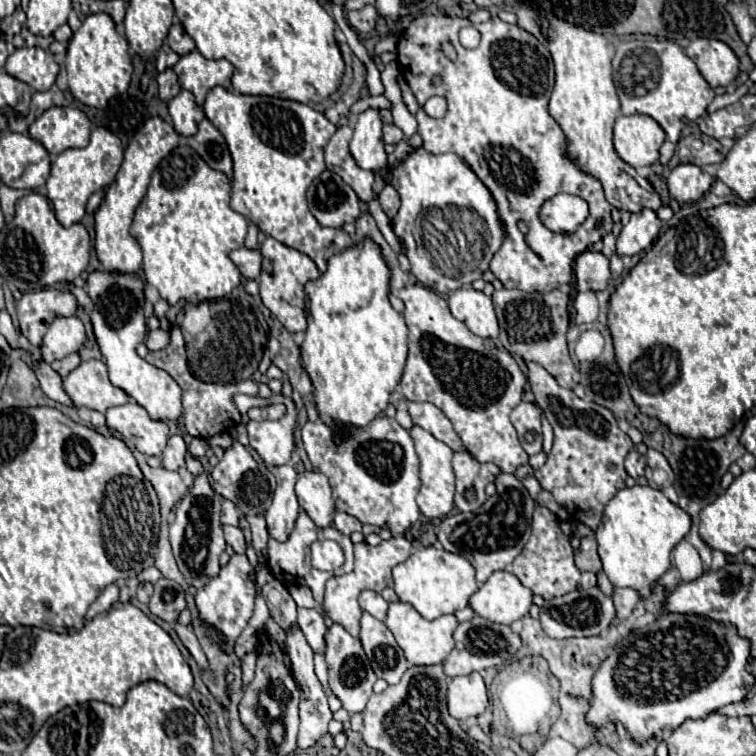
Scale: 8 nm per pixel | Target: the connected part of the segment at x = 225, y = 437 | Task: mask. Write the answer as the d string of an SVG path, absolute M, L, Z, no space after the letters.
M219 433L211 437L208 442L211 447L218 446L225 451L225 449L229 449L233 445L235 440L228 433Z

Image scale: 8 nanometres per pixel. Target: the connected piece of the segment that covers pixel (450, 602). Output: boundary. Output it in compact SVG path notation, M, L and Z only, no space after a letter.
M423 547L413 551L407 561L399 563L393 569L393 581L393 589L399 595L399 601L415 607L417 613L427 621L467 607L469 597L477 591L475 569L471 567L471 563L465 557L453 555L441 547Z

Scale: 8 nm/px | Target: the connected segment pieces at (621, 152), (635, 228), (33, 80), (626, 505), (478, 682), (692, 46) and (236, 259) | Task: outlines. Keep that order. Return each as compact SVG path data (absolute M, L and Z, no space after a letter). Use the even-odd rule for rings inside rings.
M621 115L615 121L615 151L631 167L653 165L659 159L659 147L663 141L663 129L647 115Z
M641 209L639 213L631 213L629 223L623 227L617 237L617 253L621 257L631 257L641 251L651 249L661 229L661 221L651 209Z
M21 47L9 55L5 71L27 83L33 91L47 91L59 73L59 65L51 53L41 47Z
M649 485L619 489L619 493L607 501L603 521L595 531L603 571L615 587L647 589L669 569L669 555L687 535L689 527L691 517L679 505L671 503L663 491Z
M479 673L453 677L447 689L447 705L451 717L463 721L467 717L479 717L485 713L489 699L487 687Z
M699 37L687 45L685 53L695 61L699 73L711 87L725 87L739 75L739 59L723 41Z
M241 247L241 249L235 249L231 251L231 261L237 265L237 269L241 271L241 275L245 279L257 279L259 273L261 273L261 251L259 247L255 249L247 249L247 247Z

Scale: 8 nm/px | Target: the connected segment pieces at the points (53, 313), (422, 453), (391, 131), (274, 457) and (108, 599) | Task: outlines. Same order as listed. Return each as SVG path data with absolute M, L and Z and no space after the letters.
M57 289L25 293L17 303L21 333L29 339L31 345L39 347L51 321L59 315L75 315L75 309L77 309L77 299L73 293Z
M413 427L411 431L415 449L419 453L419 463L421 463L421 493L417 497L417 505L421 509L421 513L429 519L443 519L451 513L451 509L455 507L453 495L455 495L455 471L451 469L451 461L453 461L453 449L449 445L445 445L443 441L435 439L431 433L423 431L421 427Z
M383 125L383 141L397 145L403 139L403 131L397 125Z
M273 395L273 403L281 403L287 407L287 413L277 419L263 419L263 421L249 421L249 445L259 453L267 467L285 465L293 451L293 429L295 429L295 407L293 401L283 395Z
M109 585L107 589L103 589L101 595L91 603L91 607L89 607L87 615L85 615L85 621L91 621L95 615L105 613L105 611L107 611L115 601L117 601L117 595L119 595L117 585Z

